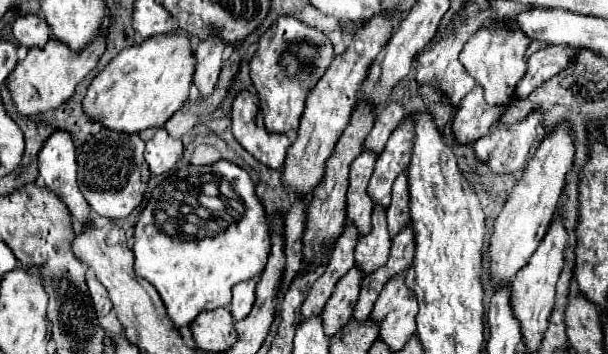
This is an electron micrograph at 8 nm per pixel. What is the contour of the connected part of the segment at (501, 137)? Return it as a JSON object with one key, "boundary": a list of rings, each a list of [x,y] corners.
{"boundary":[[[531,111],[527,119],[513,125],[501,123],[475,141],[475,155],[489,163],[493,173],[521,171],[543,129],[543,115]]]}

